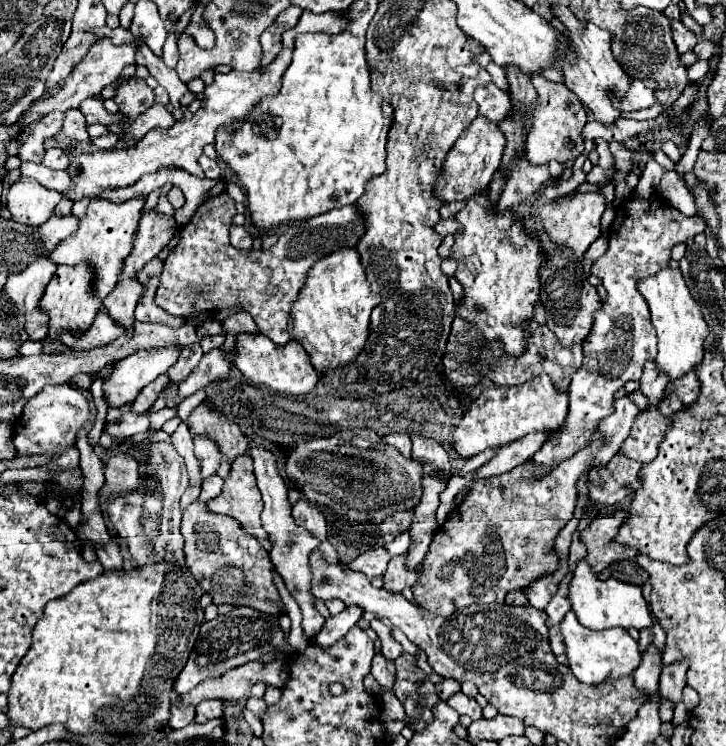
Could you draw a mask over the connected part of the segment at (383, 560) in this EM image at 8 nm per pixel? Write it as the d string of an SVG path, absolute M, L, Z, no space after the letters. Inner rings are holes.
M377 547L377 549L371 549L371 551L359 555L349 567L355 569L355 571L361 571L363 575L367 575L367 579L373 579L377 575L385 575L387 561L389 561L387 551L383 547Z

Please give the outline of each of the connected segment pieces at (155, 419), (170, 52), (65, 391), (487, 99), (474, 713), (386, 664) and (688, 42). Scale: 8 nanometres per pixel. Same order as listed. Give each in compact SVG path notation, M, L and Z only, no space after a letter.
M167 407L152 413L150 416L150 430L159 431L162 429L162 426L170 419L177 416L177 413L174 409L169 409Z
M178 19L173 21L171 31L169 31L167 39L163 46L162 59L169 68L175 68L179 59L179 51L176 42L175 28L178 23Z
M47 385L41 389L23 409L23 415L15 423L15 435L13 443L17 449L17 455L35 455L43 451L53 451L57 457L75 445L75 433L83 425L87 425L91 417L87 399L81 395L81 391L73 389L71 385Z
M493 83L478 86L474 92L474 100L478 105L478 113L497 124L501 122L501 117L509 113L509 107L511 107L509 94Z
M455 693L453 697L447 699L447 703L449 703L459 715L469 715L471 719L483 719L481 705L479 705L473 697L467 697L467 695L463 695L463 693Z
M377 653L371 663L371 675L379 681L383 689L387 691L393 689L393 661L391 659L385 659L381 653Z
M671 21L671 35L673 35L677 51L681 55L687 53L687 51L693 51L693 47L697 45L697 35L693 31L685 29L681 21Z

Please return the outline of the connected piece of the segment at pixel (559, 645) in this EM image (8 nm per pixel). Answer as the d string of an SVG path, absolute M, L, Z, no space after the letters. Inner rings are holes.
M555 625L555 627L549 629L549 645L551 645L551 651L553 651L555 655L561 655L561 653L563 653L563 641L561 641L559 625Z

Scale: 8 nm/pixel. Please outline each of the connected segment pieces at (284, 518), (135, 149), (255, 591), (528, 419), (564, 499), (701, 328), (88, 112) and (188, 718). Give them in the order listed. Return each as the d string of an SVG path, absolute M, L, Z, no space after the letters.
M249 441L249 455L253 459L253 467L255 467L255 477L257 477L257 487L263 495L263 513L261 513L261 521L263 521L263 529L269 533L269 539L273 541L273 549L271 549L271 561L277 567L279 575L283 577L285 585L297 585L297 593L291 591L291 595L295 597L295 601L299 603L301 611L303 611L303 631L307 637L315 637L325 619L317 613L317 609L313 607L313 597L309 597L309 561L307 555L311 551L315 551L319 547L319 539L313 537L307 529L301 529L299 525L295 525L293 517L291 517L291 503L287 499L287 485L283 481L283 477L277 471L277 459L271 451L259 447L255 441Z
M303 13L299 23L293 29L287 29L283 33L283 51L279 57L265 69L255 69L251 73L241 71L229 71L229 73L217 73L215 81L205 87L203 91L203 103L201 109L191 119L177 119L173 127L169 129L151 129L141 141L137 141L131 147L121 147L113 151L93 151L93 153L79 153L67 167L67 173L71 177L71 187L63 191L63 195L69 201L81 201L81 199L95 199L105 189L119 189L129 187L135 181L139 181L145 173L155 173L159 167L181 167L189 171L191 175L205 177L203 169L199 167L199 157L203 153L203 147L213 143L215 131L219 125L245 121L253 105L259 101L259 97L273 95L273 89L281 87L281 75L289 67L291 53L293 53L293 37L299 33L341 33L347 25L347 19L343 13Z
M193 501L183 511L181 535L185 537L183 551L187 555L187 567L203 591L213 597L215 605L249 605L267 615L285 613L281 597L273 585L273 565L269 561L269 553L261 549L255 537L249 537L249 533L237 527L237 521L225 515L209 513L205 503Z
M537 375L515 387L489 387L469 405L461 423L451 431L451 447L461 459L469 459L487 447L509 445L515 439L541 429L557 429L567 417L569 397L567 393L553 391L547 375Z
M625 395L615 401L615 413L605 417L597 427L607 441L591 439L581 453L565 459L543 477L535 477L529 463L523 463L501 477L477 481L475 489L437 529L423 561L423 571L413 585L415 601L435 613L453 613L471 603L503 603L509 591L525 589L533 581L553 573L559 567L553 545L559 531L573 517L577 479L583 471L611 461L637 415L639 407Z
M661 269L659 273L645 277L637 283L637 291L645 297L649 309L651 309L651 321L657 329L657 367L661 371L665 371L671 381L685 375L687 371L693 369L693 365L697 365L697 361L701 361L703 357L703 343L709 335L707 323L703 319L703 313L697 305L697 301L691 297L689 287L685 285L685 279L681 275L679 269Z
M91 97L89 101L83 101L79 105L79 111L85 115L85 119L87 119L89 125L93 125L93 123L109 125L109 123L117 123L117 121L125 119L125 117L121 117L121 113L109 117L109 113L105 113L105 109L103 109L103 101L101 99L95 99L95 97Z
M177 705L171 707L171 717L167 721L167 727L169 729L181 729L185 725L189 725L191 721L195 719L195 707L185 707L185 709L179 709Z

